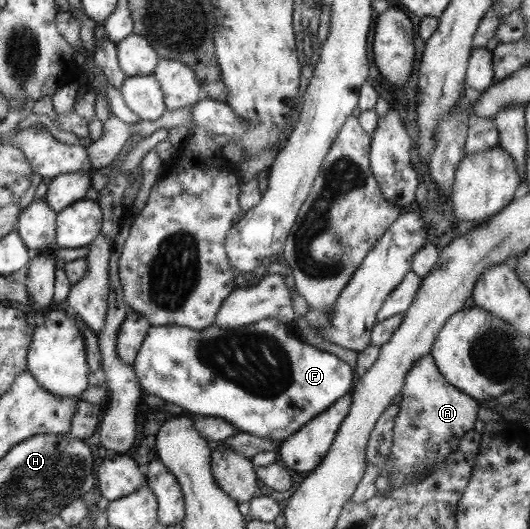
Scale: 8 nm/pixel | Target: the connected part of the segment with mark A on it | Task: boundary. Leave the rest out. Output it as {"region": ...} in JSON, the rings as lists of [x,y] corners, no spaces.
{"region":[[[430,353],[422,356],[406,372],[400,397],[402,400],[398,404],[398,414],[392,425],[392,445],[385,463],[378,466],[379,471],[384,468],[390,475],[388,490],[400,488],[410,478],[416,478],[415,475],[435,463],[444,463],[450,453],[458,448],[460,438],[474,429],[478,410],[476,400],[444,380]]]}

